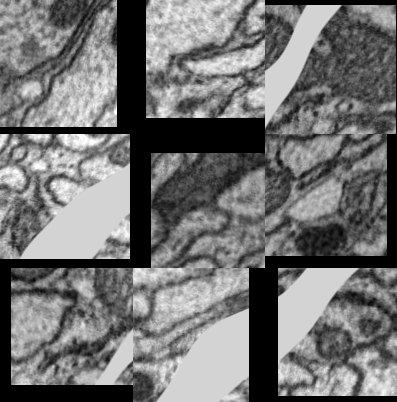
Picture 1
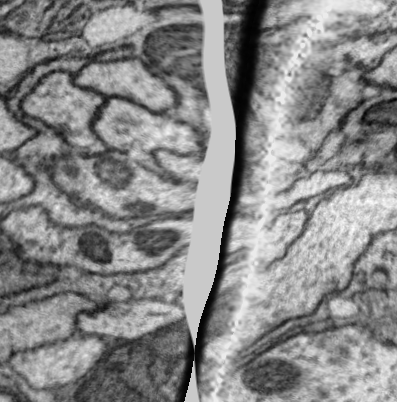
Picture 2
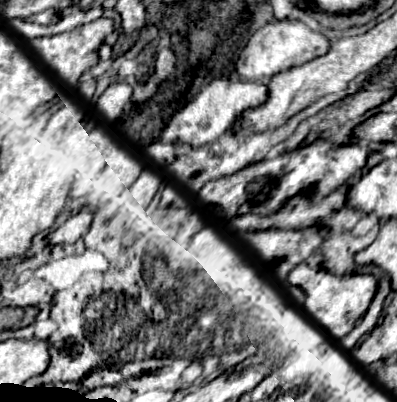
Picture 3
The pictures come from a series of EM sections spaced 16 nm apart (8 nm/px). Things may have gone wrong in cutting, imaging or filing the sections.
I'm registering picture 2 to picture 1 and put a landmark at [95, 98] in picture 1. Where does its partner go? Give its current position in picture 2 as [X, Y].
[274, 277]

